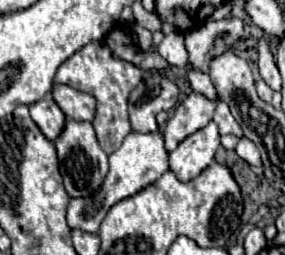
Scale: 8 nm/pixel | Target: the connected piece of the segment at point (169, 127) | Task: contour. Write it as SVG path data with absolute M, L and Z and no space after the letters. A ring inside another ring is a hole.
M190 92L188 98L176 106L174 116L166 122L166 128L162 132L166 150L172 152L186 136L204 128L212 120L212 114L214 114L214 102L210 102L202 94Z

